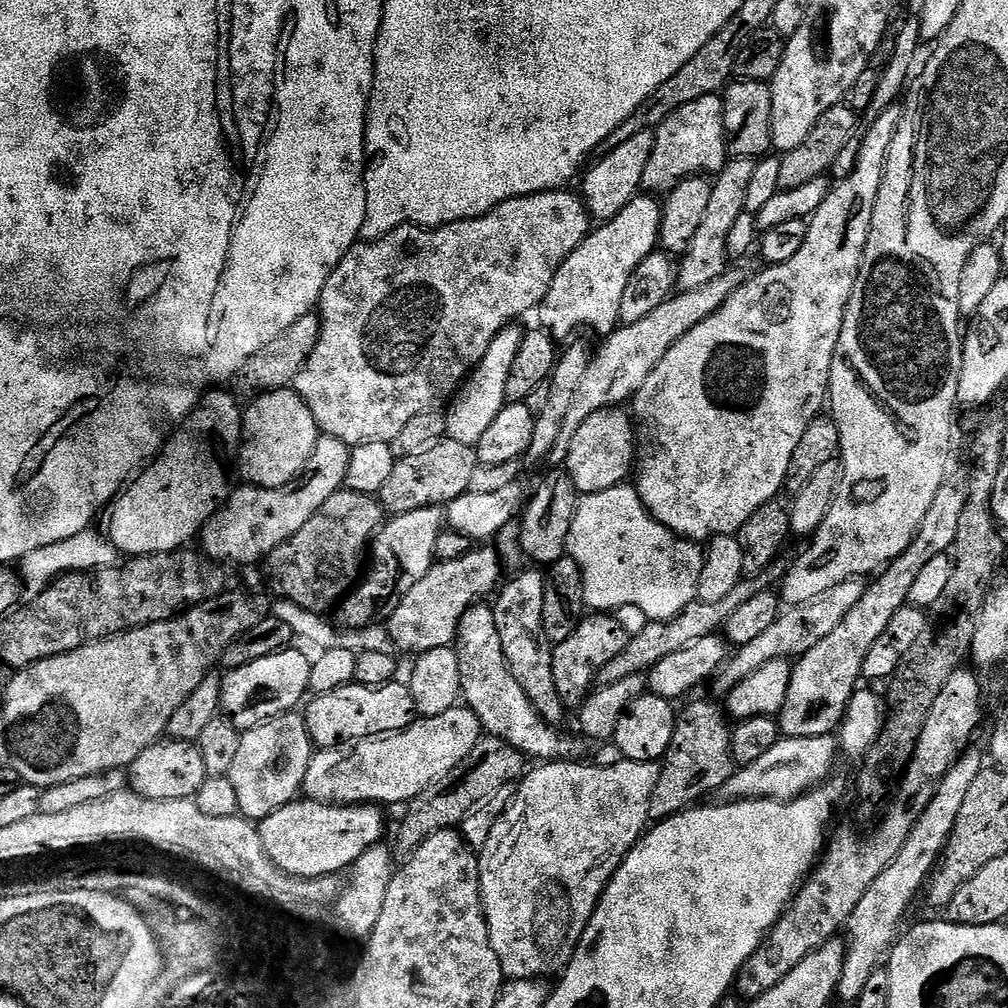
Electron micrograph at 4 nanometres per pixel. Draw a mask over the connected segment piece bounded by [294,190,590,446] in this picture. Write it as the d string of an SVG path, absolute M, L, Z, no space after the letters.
M569 190L555 192L536 192L533 196L519 196L513 200L503 200L497 208L491 208L485 216L473 220L459 220L453 224L444 224L440 228L421 228L418 224L404 224L394 229L381 240L357 242L338 262L338 266L330 274L326 286L320 295L318 315L320 318L320 341L314 346L314 354L304 364L304 369L296 376L294 390L308 403L318 426L325 436L333 436L350 446L386 440L395 442L398 433L406 427L410 418L418 418L418 414L435 409L439 400L447 401L468 378L468 373L475 368L486 354L486 350L494 338L504 328L515 325L519 316L528 311L539 309L544 303L544 295L550 290L550 282L554 282L554 274L558 274L560 263L571 254L588 236L590 231L590 213L587 204L579 195Z

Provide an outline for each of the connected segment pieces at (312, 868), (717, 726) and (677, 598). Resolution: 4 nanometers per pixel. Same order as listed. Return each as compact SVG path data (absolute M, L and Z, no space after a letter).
M297 798L259 821L258 827L266 854L270 854L282 871L313 880L319 876L336 876L343 868L351 869L367 848L385 839L384 816L380 812L383 811L371 804L345 806Z
M696 700L693 704L685 703L679 709L676 725L674 726L674 738L668 747L668 753L660 764L660 777L658 786L654 786L654 794L650 794L650 814L649 821L659 822L667 820L670 816L677 816L685 808L699 805L711 794L719 793L720 787L726 783L734 771L734 761L732 758L732 728L729 717L725 709L716 704L711 704L708 700Z
M623 483L581 499L570 526L567 555L578 562L584 579L584 603L589 609L615 610L623 604L633 604L640 607L649 620L669 620L697 599L705 549L697 541L675 536L659 524L644 508L635 487Z

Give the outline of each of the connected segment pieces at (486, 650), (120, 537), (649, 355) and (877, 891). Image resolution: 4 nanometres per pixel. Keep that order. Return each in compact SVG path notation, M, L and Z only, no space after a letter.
M481 602L470 610L466 610L456 635L458 639L455 641L454 649L461 668L462 700L479 718L480 727L487 735L497 736L500 740L517 748L519 752L524 753L525 757L532 759L533 756L536 762L555 762L583 757L580 755L584 752L585 741L583 739L575 740L572 736L563 736L559 727L545 722L534 710L530 698L526 698L526 690L522 690L522 686L518 686L514 674L510 674L506 654L502 654L502 638L498 638L498 622L487 603Z
M224 390L209 391L199 401L192 415L179 425L180 432L174 433L173 436L171 433L167 437L159 455L112 501L110 511L107 513L109 516L106 536L117 553L128 558L135 558L149 556L155 552L175 552L191 545L188 543L191 540L193 543L197 539L198 533L210 517L232 495L234 491L232 468L234 472L234 461L240 451L242 404L239 404L241 401L231 391L230 393L220 391Z
M735 270L723 272L714 282L706 286L698 286L694 290L677 291L658 310L646 314L642 322L634 322L617 327L611 336L603 341L599 349L595 349L590 366L586 369L582 383L578 390L574 390L574 399L570 405L570 411L566 414L566 422L562 424L562 434L558 436L558 442L554 446L550 457L553 465L560 466L568 459L570 442L574 442L574 434L578 434L578 426L590 418L590 414L598 414L598 410L613 406L624 406L631 401L637 390L650 378L654 366L666 358L666 354L682 337L694 330L698 322L706 322L710 314L714 314L745 283L746 276Z
M979 742L969 744L961 756L953 762L952 769L940 780L934 798L926 806L926 810L922 810L918 822L910 830L910 838L906 838L906 846L902 846L902 850L898 850L898 858L894 858L894 862L890 862L890 866L886 866L886 870L882 870L882 874L878 874L878 878L874 878L870 890L866 890L866 894L862 894L862 902L858 902L858 906L854 906L854 914L846 925L848 936L846 935L842 978L836 987L836 996L839 999L842 998L848 1002L854 1002L858 999L866 987L866 982L870 982L870 978L885 963L886 957L891 953L892 945L901 935L902 928L899 928L899 924L903 922L908 907L911 906L919 892L921 895L922 889L929 883L934 869L939 865L941 856L944 855L944 847L947 846L950 834L954 830L954 822L958 822L958 813L962 810L962 802L966 802L966 793L970 791L970 786L974 786L978 774L985 771L985 768L985 745L983 748Z

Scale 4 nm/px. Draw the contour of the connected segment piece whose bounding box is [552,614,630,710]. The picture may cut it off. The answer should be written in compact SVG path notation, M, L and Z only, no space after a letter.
M588 614L581 619L574 634L570 638L566 638L566 642L553 647L554 686L558 686L558 694L562 698L565 709L579 709L580 705L584 703L584 699L588 697L588 693L593 691L602 666L606 666L608 662L618 658L618 654L622 654L622 650L626 650L629 639L626 630L622 630L615 615Z

